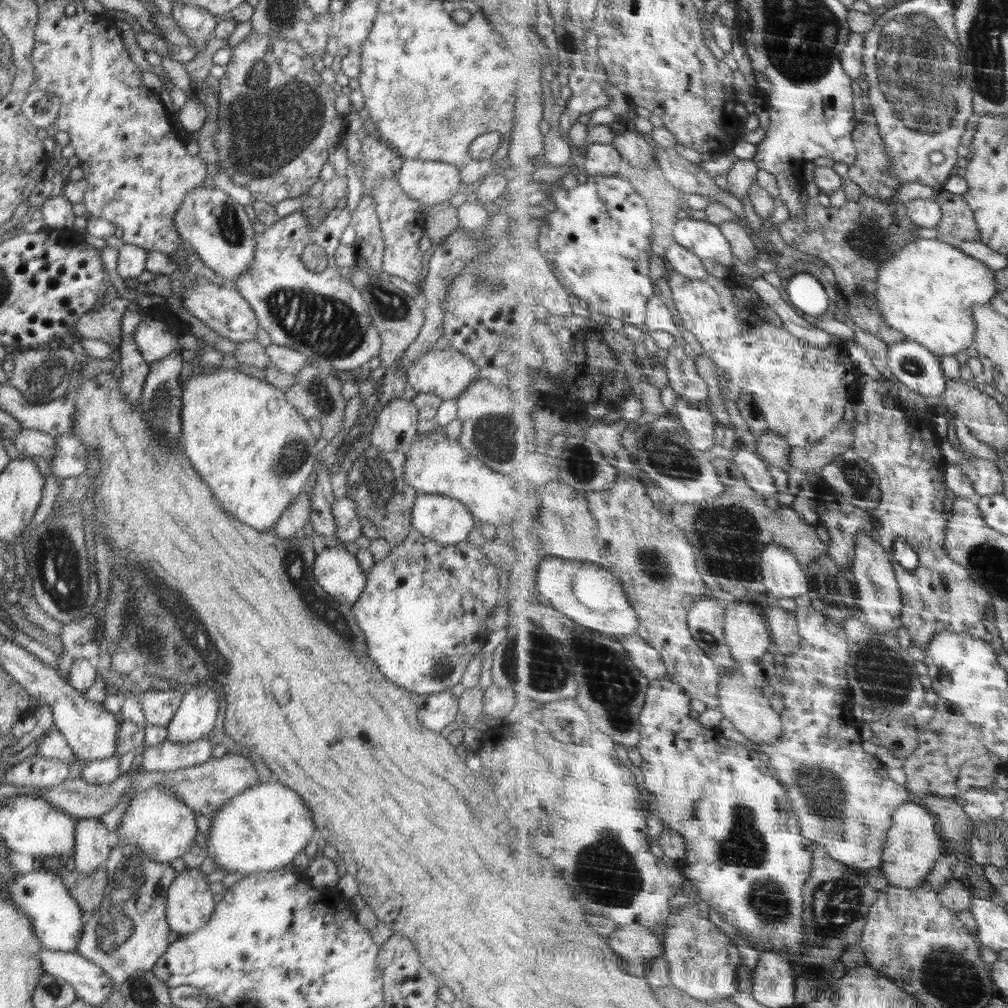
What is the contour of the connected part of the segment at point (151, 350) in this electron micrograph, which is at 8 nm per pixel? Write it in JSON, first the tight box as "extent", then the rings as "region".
{"extent":[133,318,183,363],"region":[[[144,318],[134,331],[133,339],[138,345],[140,356],[147,363],[162,360],[172,352],[181,352],[183,348],[178,343],[182,336],[182,328],[178,322],[165,324],[161,320]]]}

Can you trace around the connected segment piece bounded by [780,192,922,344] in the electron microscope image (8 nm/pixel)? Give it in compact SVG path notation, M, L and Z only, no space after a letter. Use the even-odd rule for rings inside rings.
M865 192L862 199L848 201L839 208L823 205L817 197L811 197L805 209L804 220L789 219L781 224L783 240L797 250L822 258L838 274L838 282L848 298L849 312L860 328L888 344L910 339L887 323L877 299L880 265L920 239L916 231L922 227L912 220L907 204Z

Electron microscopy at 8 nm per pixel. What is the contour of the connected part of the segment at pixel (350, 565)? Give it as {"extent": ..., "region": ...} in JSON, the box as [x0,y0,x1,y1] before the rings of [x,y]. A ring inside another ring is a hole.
{"extent":[314,545,366,604],"region":[[[342,545],[326,547],[314,560],[314,577],[331,598],[354,604],[366,588],[366,572]]]}

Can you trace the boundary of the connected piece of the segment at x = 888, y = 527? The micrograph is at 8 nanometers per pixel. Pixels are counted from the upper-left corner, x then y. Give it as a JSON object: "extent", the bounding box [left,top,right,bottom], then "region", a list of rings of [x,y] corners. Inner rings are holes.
{"extent":[812,381,994,650],"region":[[[868,381],[864,385],[862,399],[858,403],[857,415],[853,423],[855,424],[856,442],[851,447],[877,468],[878,474],[881,476],[880,486],[883,492],[883,501],[874,510],[843,513],[841,496],[821,477],[818,484],[812,488],[818,494],[818,525],[826,528],[831,535],[828,554],[834,558],[840,567],[853,569],[856,563],[856,542],[859,532],[866,531],[868,536],[875,538],[885,546],[894,564],[903,592],[905,604],[903,624],[911,635],[912,643],[916,646],[927,650],[935,636],[940,635],[940,632],[945,632],[945,630],[960,634],[968,632],[976,638],[992,642],[994,635],[988,632],[988,628],[986,628],[986,614],[988,614],[988,608],[994,604],[994,594],[990,588],[980,585],[962,564],[954,561],[946,546],[949,516],[946,515],[944,500],[946,500],[950,488],[946,478],[949,464],[944,458],[944,452],[942,452],[944,438],[936,433],[936,429],[929,418],[924,419],[917,415],[908,416],[904,404],[889,382]],[[872,518],[877,518],[880,521],[880,528],[872,523]],[[898,539],[906,539],[914,546],[914,550],[920,556],[919,568],[906,569],[898,560],[894,559],[894,545]]]}

